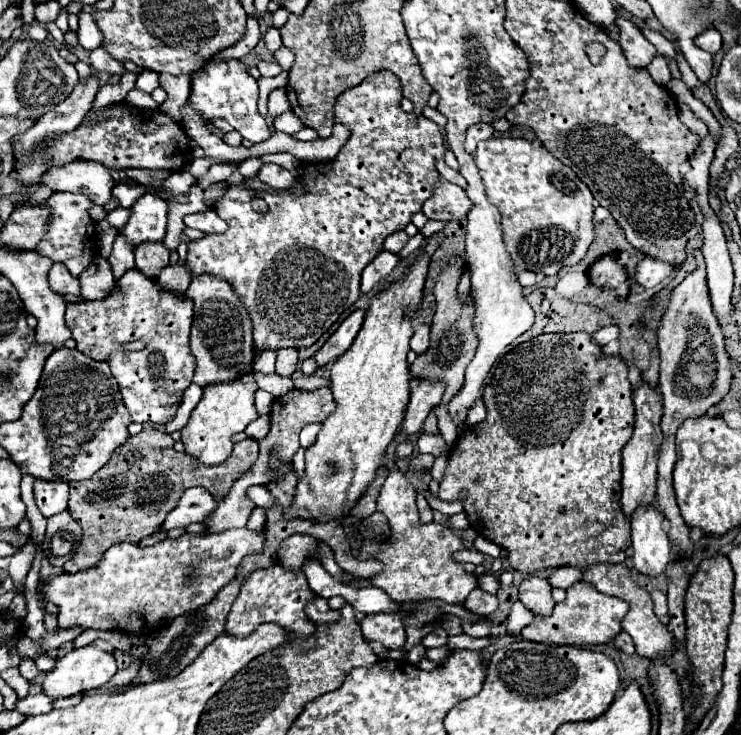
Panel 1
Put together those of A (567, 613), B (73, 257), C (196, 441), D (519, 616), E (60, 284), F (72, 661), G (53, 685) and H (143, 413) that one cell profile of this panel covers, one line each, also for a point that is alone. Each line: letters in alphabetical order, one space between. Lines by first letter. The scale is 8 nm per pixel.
A
B
C
D
E
F G
H

